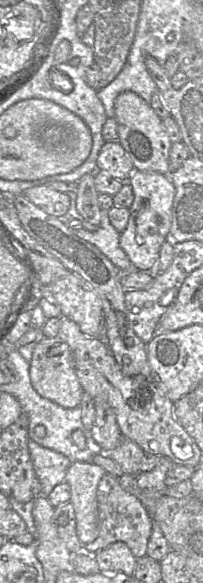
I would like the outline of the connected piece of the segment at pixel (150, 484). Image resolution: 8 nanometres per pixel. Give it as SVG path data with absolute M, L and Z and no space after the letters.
M162 456L159 464L149 472L139 472L136 475L138 487L142 490L139 494L139 501L146 508L153 520L157 500L165 495L167 488L165 478L172 467L173 462Z

